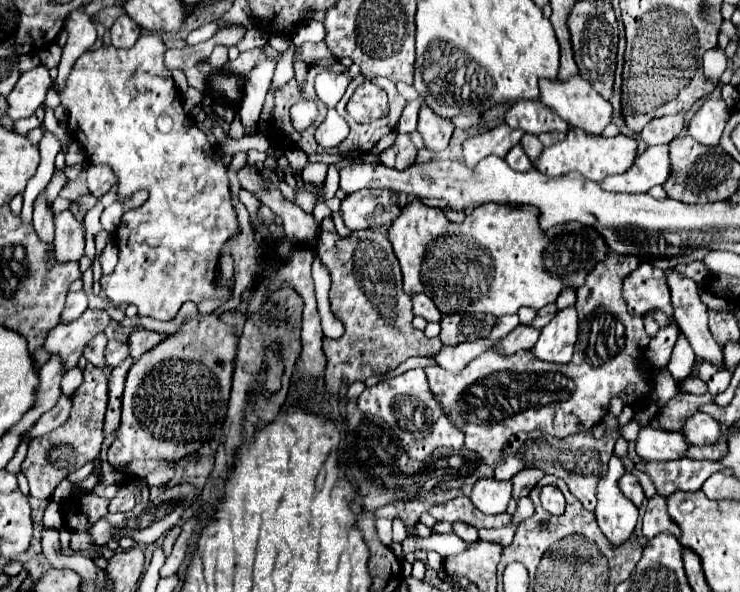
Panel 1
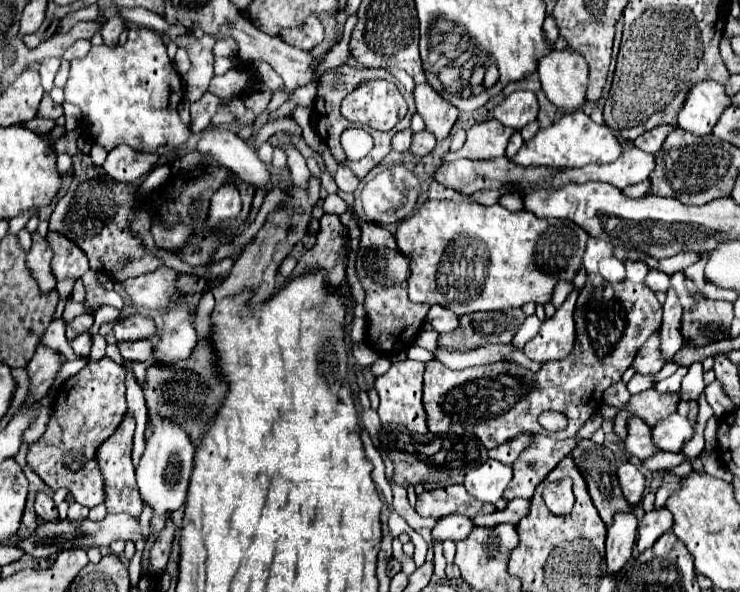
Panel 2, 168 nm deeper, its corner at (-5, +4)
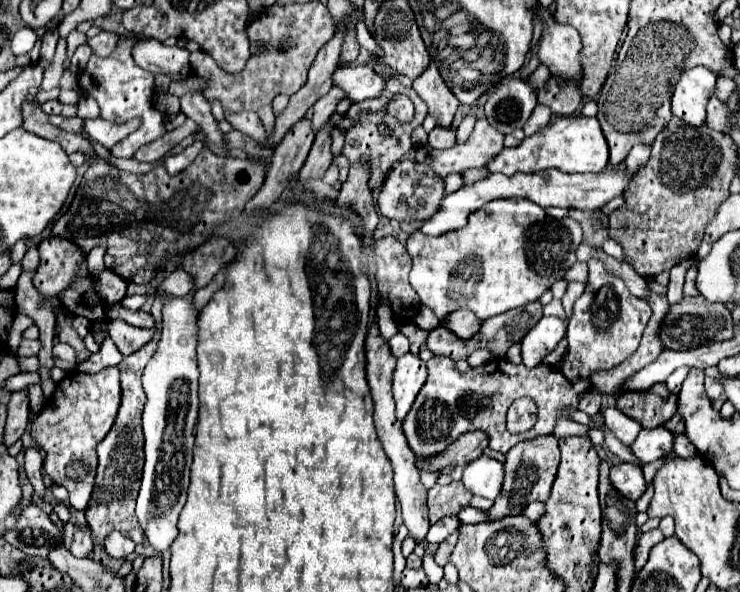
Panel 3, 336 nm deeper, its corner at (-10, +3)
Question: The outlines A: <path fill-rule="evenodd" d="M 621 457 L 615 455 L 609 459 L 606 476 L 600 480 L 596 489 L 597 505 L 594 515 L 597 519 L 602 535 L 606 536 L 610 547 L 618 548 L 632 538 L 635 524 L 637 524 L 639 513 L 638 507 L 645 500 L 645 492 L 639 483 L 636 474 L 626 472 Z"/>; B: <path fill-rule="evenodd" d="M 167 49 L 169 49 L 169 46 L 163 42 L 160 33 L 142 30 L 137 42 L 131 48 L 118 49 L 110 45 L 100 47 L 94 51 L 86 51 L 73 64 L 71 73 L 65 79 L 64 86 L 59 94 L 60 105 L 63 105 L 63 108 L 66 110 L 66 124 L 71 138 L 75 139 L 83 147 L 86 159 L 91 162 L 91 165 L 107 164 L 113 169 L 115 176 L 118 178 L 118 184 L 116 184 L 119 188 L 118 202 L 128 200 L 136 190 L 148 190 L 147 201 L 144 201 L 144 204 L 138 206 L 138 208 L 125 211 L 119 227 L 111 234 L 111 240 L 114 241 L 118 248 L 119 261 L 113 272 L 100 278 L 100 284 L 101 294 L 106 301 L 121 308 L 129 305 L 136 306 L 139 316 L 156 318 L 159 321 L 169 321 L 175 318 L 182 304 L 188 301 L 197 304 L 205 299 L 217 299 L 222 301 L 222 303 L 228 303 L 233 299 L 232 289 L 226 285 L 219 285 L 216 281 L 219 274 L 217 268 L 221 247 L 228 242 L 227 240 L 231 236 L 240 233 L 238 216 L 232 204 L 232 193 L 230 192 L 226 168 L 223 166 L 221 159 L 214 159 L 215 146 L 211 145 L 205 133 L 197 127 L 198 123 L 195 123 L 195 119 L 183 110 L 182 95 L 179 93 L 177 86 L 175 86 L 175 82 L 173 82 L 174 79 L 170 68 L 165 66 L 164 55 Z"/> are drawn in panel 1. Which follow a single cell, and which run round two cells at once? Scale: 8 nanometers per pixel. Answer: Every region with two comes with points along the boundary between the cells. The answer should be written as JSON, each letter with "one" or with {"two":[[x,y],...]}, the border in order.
{"A":{"two":[[625,471],[616,481],[616,485],[637,507]]},"B":"one"}

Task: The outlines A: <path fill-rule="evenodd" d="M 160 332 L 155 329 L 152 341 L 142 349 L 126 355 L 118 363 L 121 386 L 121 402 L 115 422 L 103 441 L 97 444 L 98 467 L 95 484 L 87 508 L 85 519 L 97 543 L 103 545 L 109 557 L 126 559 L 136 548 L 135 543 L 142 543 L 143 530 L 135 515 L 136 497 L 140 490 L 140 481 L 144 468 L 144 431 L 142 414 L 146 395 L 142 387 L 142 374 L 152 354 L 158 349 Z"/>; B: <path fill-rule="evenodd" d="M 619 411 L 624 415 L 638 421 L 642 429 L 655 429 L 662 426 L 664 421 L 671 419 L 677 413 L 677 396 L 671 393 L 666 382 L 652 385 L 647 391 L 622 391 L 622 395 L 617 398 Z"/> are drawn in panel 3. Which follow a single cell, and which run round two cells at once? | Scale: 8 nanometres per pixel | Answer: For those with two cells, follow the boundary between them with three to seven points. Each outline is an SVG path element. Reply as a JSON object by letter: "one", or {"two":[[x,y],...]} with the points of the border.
{"A":{"two":[[134,543],[127,535],[115,530],[103,541],[103,544]]},"B":"one"}

